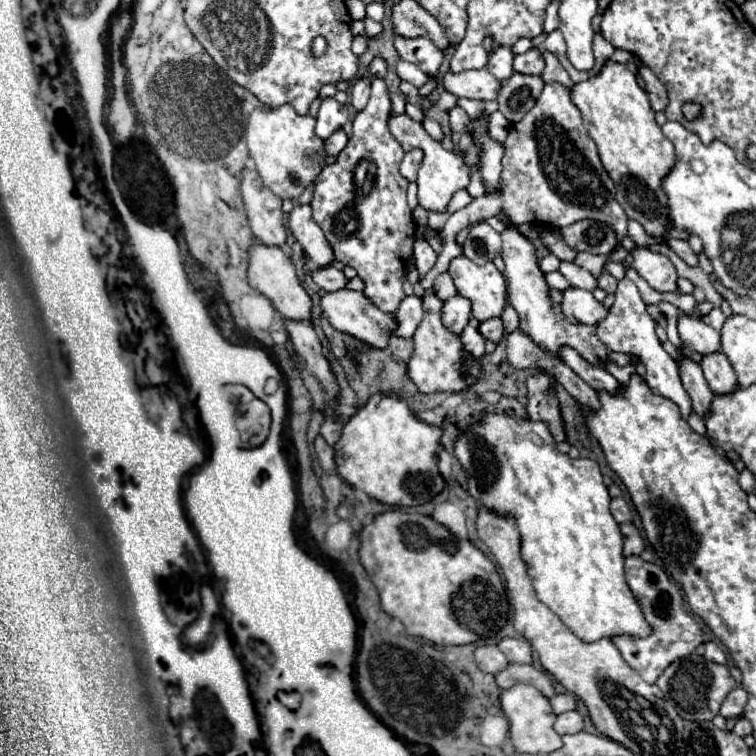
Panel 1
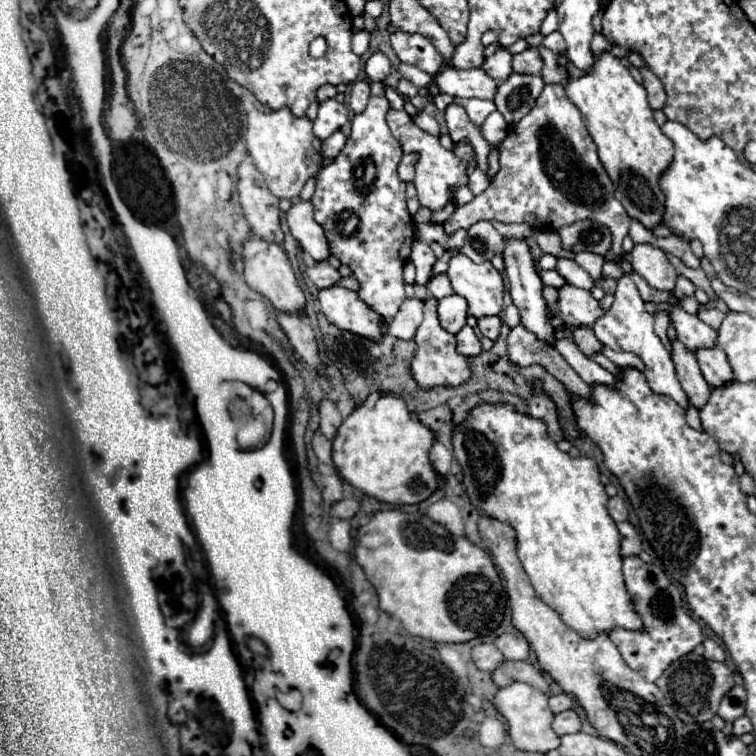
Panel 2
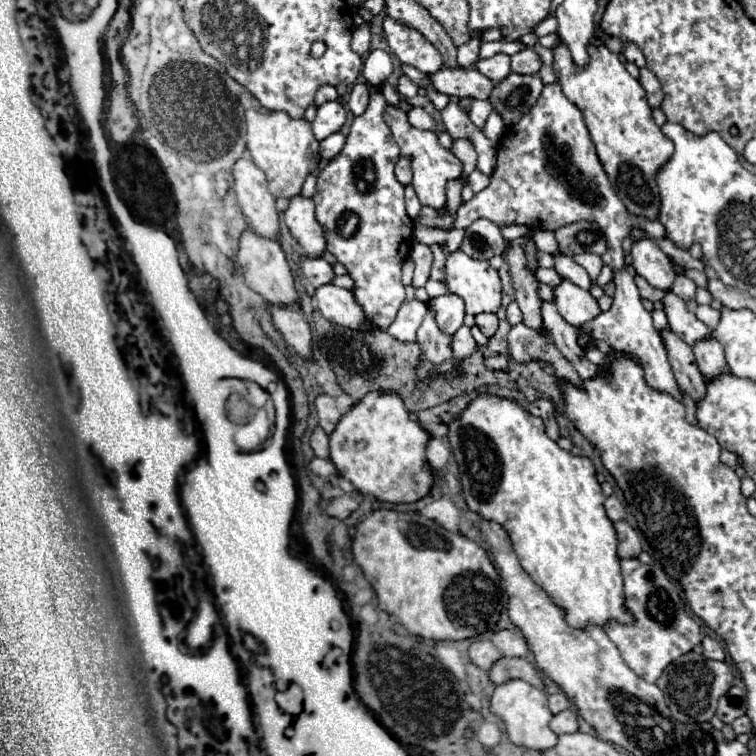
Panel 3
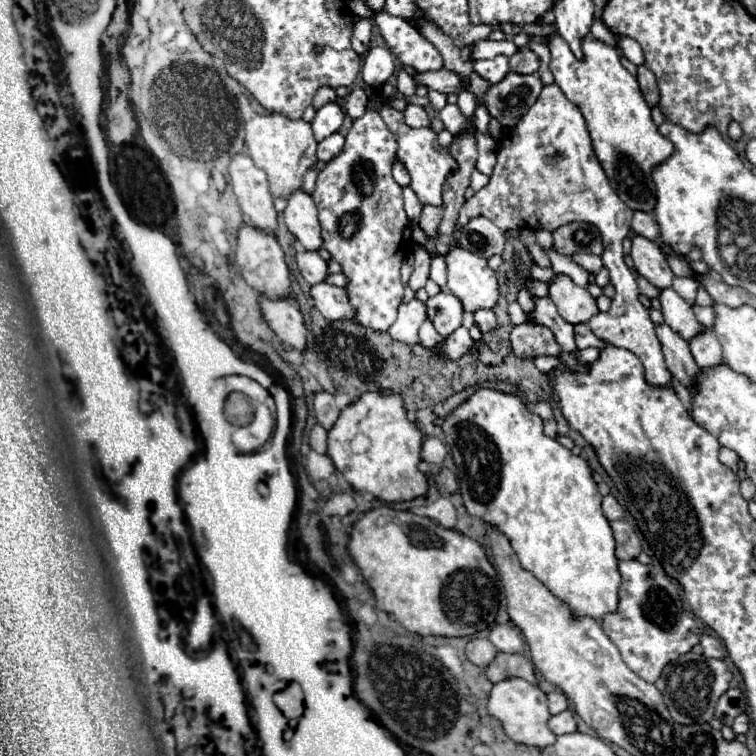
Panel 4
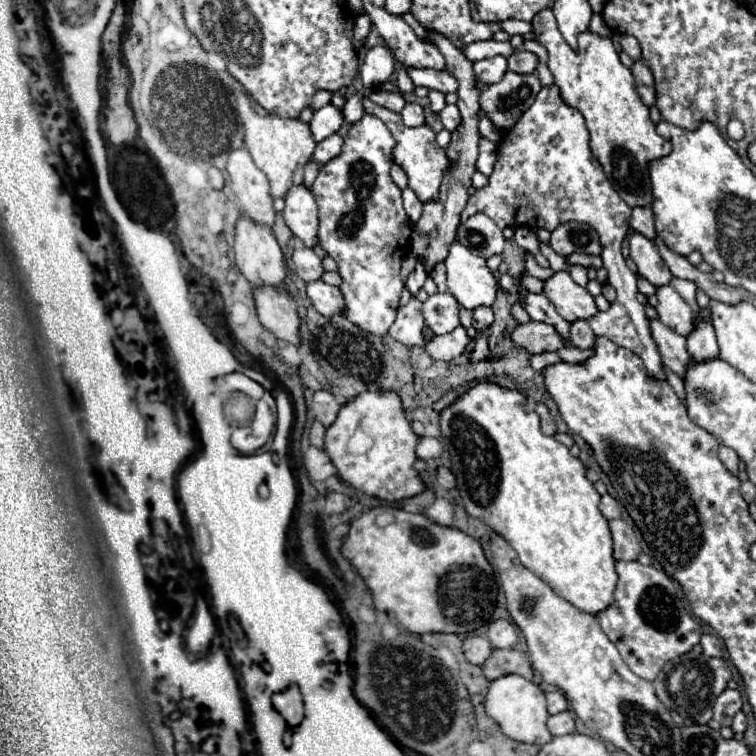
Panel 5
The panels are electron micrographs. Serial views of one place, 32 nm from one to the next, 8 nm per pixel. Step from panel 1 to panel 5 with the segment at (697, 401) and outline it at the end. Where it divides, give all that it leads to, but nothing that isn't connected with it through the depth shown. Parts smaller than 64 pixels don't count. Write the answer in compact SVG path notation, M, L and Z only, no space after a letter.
M648 318L648 324L662 362L678 376L684 376L684 364L688 364L688 356L690 356L684 344L684 336L672 332L668 326L660 324L660 320Z

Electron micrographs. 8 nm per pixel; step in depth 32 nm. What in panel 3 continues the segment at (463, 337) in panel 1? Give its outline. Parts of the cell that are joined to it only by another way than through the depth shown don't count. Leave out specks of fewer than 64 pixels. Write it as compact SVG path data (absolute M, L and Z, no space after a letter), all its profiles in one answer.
M462 326L452 334L450 348L452 348L452 356L454 358L466 358L476 350L476 340L472 338L468 326Z

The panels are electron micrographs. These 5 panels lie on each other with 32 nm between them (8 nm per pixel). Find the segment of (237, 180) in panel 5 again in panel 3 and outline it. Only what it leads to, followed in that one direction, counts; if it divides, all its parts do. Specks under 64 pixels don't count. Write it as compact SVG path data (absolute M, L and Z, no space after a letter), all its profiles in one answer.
M238 158L232 166L234 192L250 228L262 236L278 238L278 210L274 196L268 192L266 176L250 158Z

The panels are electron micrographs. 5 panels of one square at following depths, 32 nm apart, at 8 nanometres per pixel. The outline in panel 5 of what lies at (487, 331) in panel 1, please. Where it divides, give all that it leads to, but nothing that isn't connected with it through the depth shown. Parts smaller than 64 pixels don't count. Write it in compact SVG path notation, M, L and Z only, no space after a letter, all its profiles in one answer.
M478 306L472 310L472 326L478 330L478 332L484 332L486 328L490 328L494 320L494 314L488 306Z

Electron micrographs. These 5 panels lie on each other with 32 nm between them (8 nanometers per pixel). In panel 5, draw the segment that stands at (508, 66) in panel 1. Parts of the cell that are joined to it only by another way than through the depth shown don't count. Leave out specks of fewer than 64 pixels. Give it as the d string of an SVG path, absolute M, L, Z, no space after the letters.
M494 56L494 58L488 58L488 60L474 62L474 76L482 84L498 82L504 76L506 70L508 70L508 64L506 64L506 58L502 58L502 56Z

